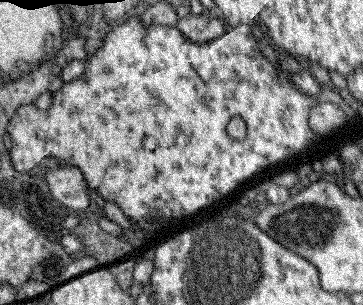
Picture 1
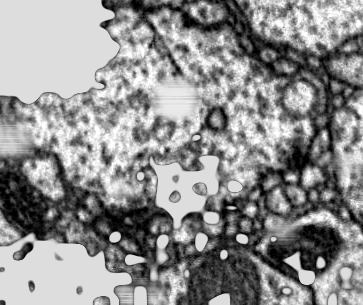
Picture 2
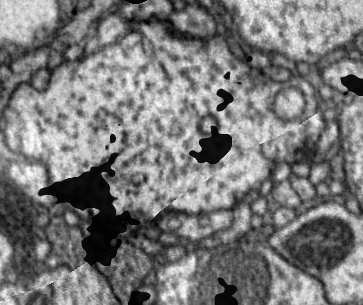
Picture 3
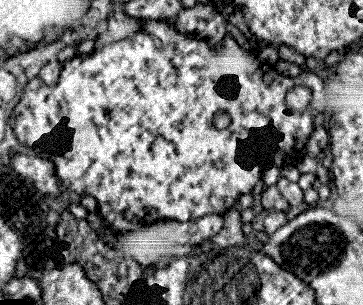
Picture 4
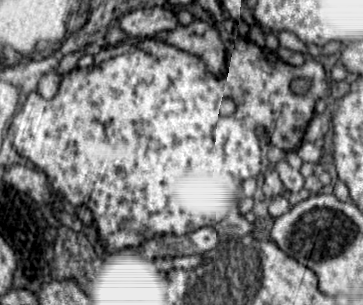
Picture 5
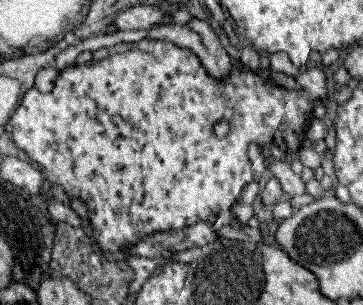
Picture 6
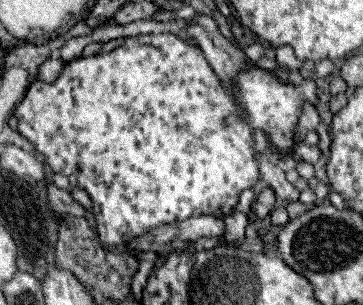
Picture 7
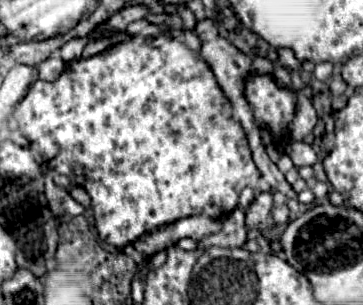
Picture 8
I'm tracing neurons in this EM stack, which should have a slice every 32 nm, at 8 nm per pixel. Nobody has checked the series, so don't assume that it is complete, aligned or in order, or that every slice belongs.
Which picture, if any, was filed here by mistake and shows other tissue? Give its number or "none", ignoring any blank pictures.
none

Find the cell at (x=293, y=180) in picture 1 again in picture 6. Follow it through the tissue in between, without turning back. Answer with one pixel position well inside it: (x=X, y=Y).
(x=273, y=193)

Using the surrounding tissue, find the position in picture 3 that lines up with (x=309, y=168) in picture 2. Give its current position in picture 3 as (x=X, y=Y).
(x=319, y=162)

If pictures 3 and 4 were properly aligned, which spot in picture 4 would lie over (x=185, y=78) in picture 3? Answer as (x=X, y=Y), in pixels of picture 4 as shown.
(x=195, y=72)

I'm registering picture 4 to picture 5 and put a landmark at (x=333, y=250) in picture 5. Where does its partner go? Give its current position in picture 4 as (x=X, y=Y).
(x=330, y=263)

